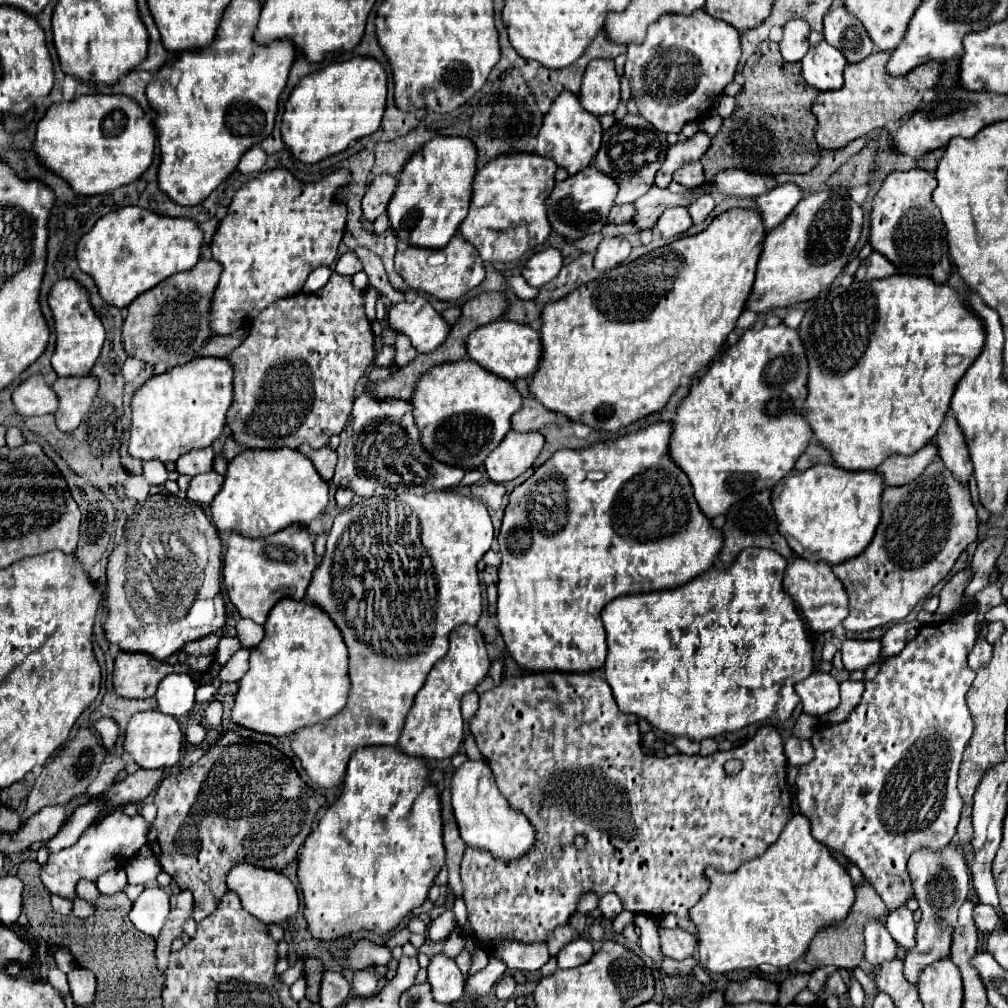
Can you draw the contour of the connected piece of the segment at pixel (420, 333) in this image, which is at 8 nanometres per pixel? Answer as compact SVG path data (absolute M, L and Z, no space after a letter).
M423 296L391 306L387 318L389 328L395 334L407 336L417 352L433 352L449 334L449 324Z

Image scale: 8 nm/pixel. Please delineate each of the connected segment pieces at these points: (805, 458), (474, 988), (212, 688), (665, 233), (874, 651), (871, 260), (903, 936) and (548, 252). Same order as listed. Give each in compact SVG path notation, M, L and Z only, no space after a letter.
M811 442L811 444L807 446L807 450L797 458L795 468L797 468L797 470L807 470L807 468L811 468L811 466L815 466L815 464L827 464L827 462L831 462L831 454L829 454L827 450L823 450L821 444Z
M491 956L489 964L481 972L477 972L477 974L473 974L473 976L467 978L465 998L473 1000L473 998L479 998L479 996L487 994L493 988L493 984L497 984L497 980L501 980L501 976L505 974L505 970L507 970L505 962L497 960L495 956Z
M203 684L195 692L195 700L197 702L209 702L209 700L213 700L215 694L217 694L217 686L215 684Z
M675 206L675 208L667 208L659 222L657 222L657 232L663 236L663 238L677 238L679 234L687 232L691 228L693 220L687 212L687 208L681 208L681 206Z
M845 640L843 648L843 666L845 670L865 670L881 656L881 642L879 640Z
M871 252L869 258L865 258L861 262L861 266L857 268L857 272L853 274L855 282L861 280L879 280L879 278L887 278L891 274L895 274L897 270L893 268L893 264L889 264L889 260L885 260L885 256L881 256L879 252Z
M899 906L897 910L893 910L887 916L885 924L887 924L889 934L893 936L893 940L901 948L905 948L905 950L913 948L913 944L915 944L915 922L913 922L913 912L907 906Z
M545 248L527 260L525 268L521 270L521 276L529 286L541 288L543 284L551 282L561 268L563 268L561 252L555 248Z

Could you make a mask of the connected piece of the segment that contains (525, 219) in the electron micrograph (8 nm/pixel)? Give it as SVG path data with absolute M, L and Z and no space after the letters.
M537 154L499 156L477 170L469 214L459 224L459 232L477 248L485 262L519 260L527 250L547 240L551 228L545 214L545 200L555 186L555 170L557 164L553 160Z

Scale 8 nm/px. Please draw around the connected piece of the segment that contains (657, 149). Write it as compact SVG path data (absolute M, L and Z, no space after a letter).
M627 114L621 124L615 124L607 132L603 132L603 142L593 164L603 174L617 180L619 192L617 192L615 204L635 202L653 186L653 176L657 168L661 168L661 160L665 158L667 148L669 148L667 136L657 132L657 128L653 128L647 120L635 114Z

